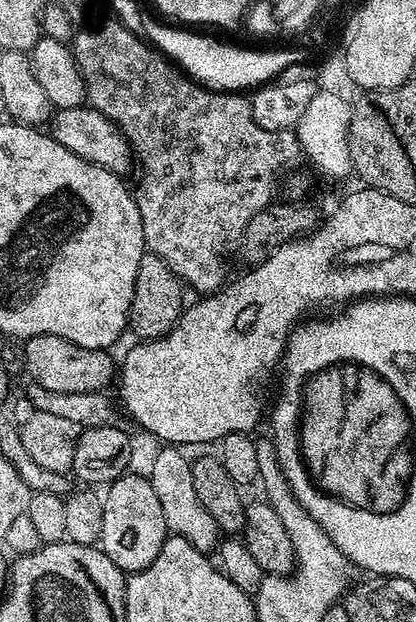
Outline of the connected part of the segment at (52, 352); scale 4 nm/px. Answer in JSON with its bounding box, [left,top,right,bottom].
[22,334,118,394]

